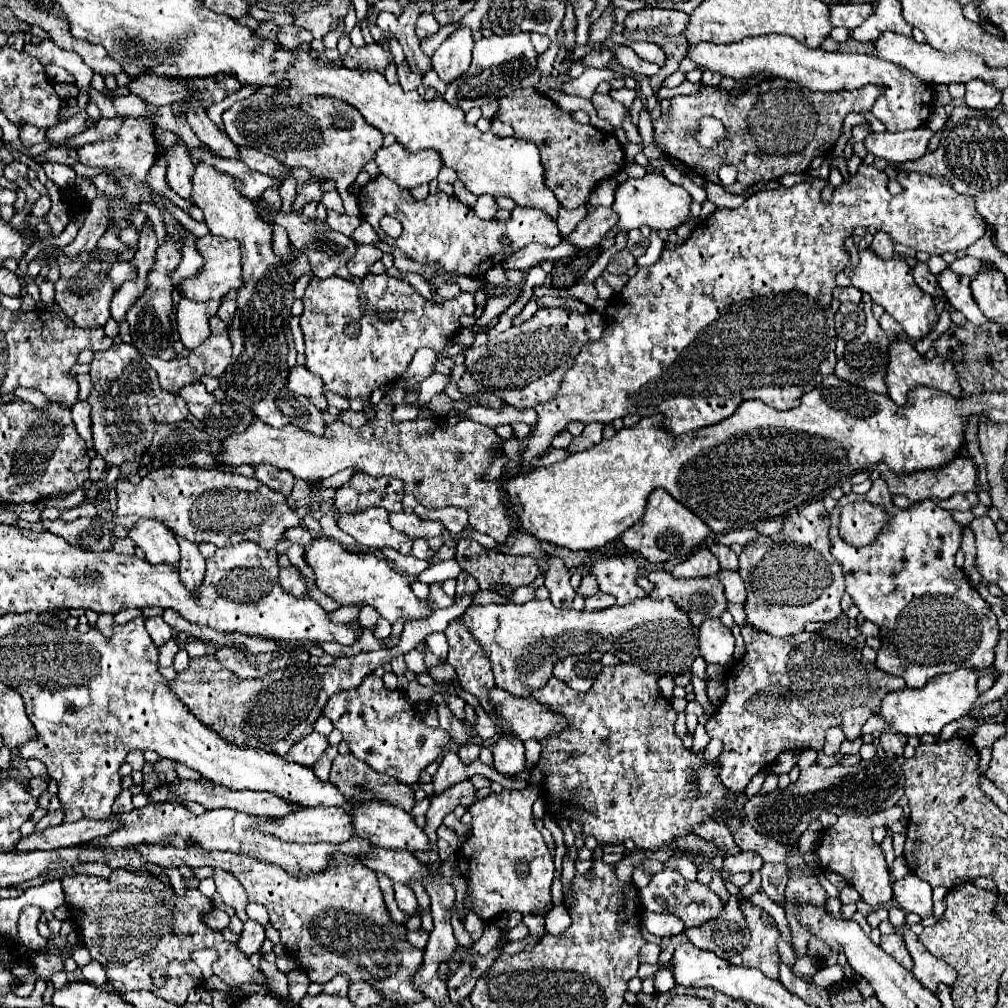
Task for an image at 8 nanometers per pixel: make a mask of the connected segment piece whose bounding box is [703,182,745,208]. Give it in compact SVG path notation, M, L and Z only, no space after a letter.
M703 182L703 188L705 188L705 192L707 192L709 202L713 202L717 208L721 208L721 206L723 206L723 208L737 208L737 206L741 206L741 204L745 202L745 194L739 194L739 196L729 194L729 192L725 192L723 186L719 186L719 184Z

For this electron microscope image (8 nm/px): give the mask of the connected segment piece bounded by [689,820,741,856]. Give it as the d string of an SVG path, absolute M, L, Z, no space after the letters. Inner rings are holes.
M705 820L699 826L693 826L689 830L703 836L709 842L715 842L719 848L723 848L727 852L727 856L733 856L733 852L741 852L741 848L737 848L737 844L733 842L733 836L729 834L729 830L727 830L727 826L723 822Z

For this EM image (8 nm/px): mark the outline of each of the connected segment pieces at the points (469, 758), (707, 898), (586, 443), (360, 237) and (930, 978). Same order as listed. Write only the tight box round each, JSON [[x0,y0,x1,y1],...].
[[458,744,480,764],[641,868,723,928],[567,422,603,454],[353,224,379,244],[903,924,957,992]]

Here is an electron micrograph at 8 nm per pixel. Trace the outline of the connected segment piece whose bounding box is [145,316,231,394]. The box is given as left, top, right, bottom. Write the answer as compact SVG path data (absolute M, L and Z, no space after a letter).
M217 316L211 318L211 336L199 348L191 350L187 356L177 356L171 362L159 360L155 356L145 356L145 360L157 372L157 378L161 382L161 388L165 388L165 390L169 390L173 394L179 394L179 390L185 384L197 382L205 374L219 378L225 372L225 368L229 366L229 360L231 360L231 344L229 344L229 336L227 336L227 324L223 320L219 320Z

